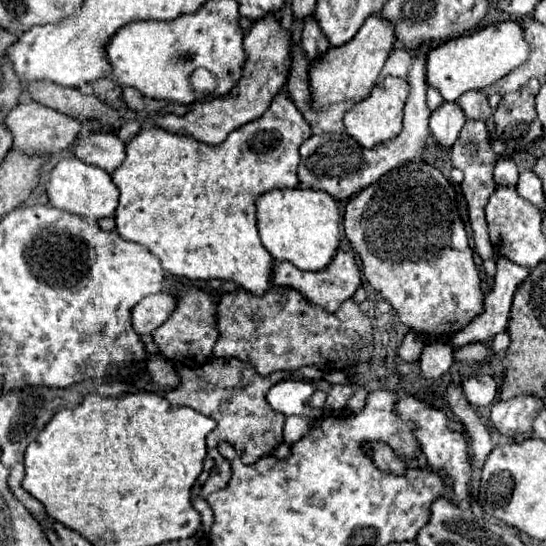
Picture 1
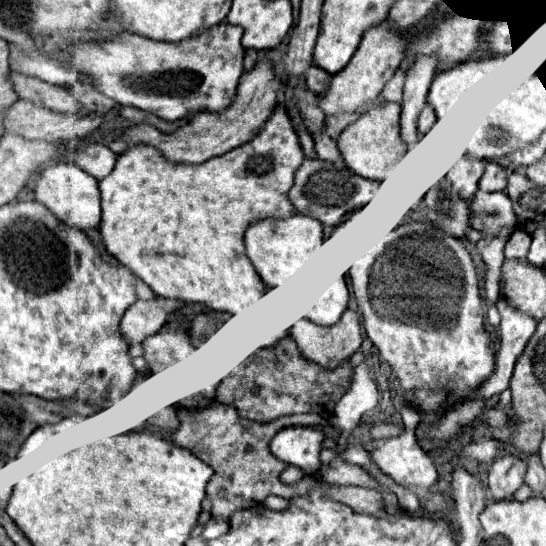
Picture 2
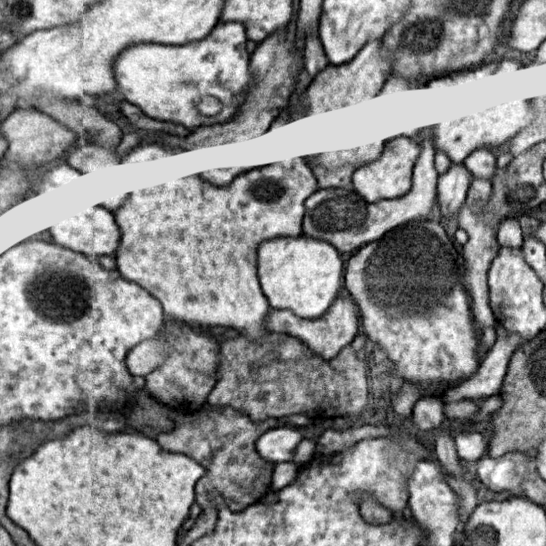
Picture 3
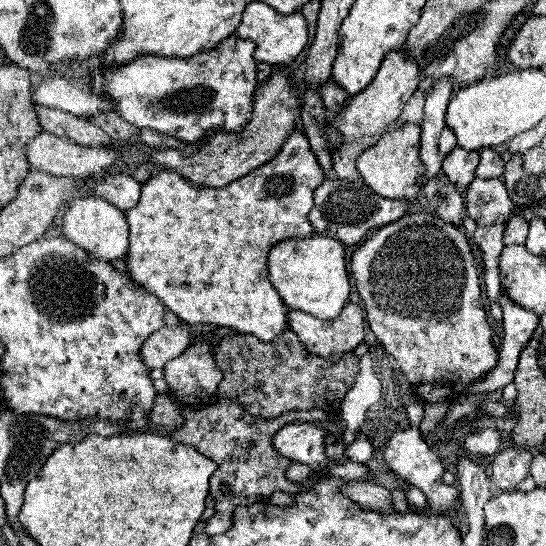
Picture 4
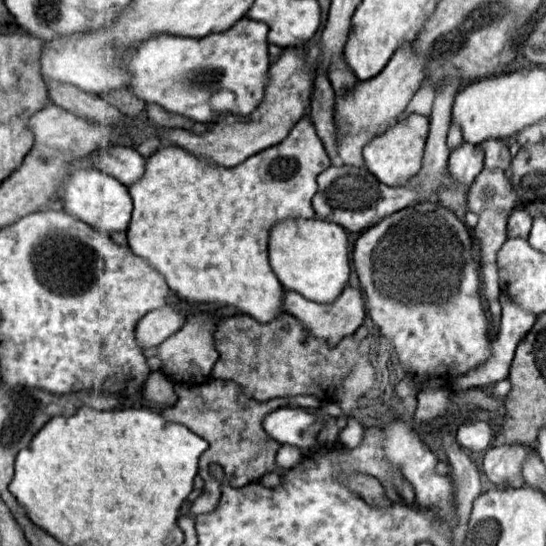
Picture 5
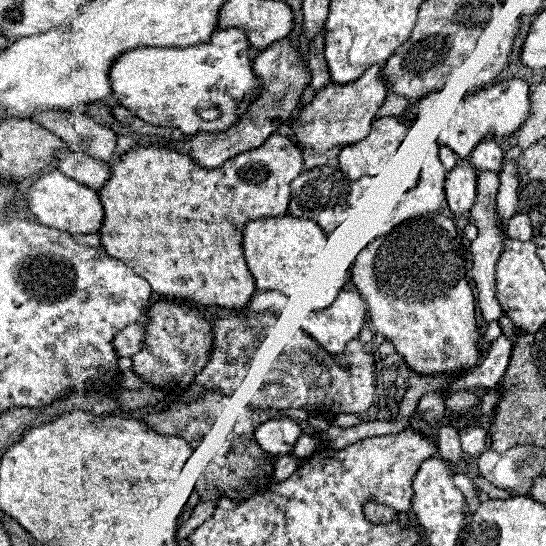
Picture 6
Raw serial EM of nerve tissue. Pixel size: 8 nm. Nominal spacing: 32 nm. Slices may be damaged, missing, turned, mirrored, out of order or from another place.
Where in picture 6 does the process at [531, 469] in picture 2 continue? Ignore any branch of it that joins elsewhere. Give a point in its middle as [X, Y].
[543, 492]

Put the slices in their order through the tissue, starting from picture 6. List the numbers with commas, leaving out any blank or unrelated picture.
6, 3, 1, 5, 4, 2

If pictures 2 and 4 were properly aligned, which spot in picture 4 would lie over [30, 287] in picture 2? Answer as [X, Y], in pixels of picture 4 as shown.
[55, 316]

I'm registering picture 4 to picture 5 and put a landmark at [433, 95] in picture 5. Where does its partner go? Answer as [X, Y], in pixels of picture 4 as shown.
[424, 104]

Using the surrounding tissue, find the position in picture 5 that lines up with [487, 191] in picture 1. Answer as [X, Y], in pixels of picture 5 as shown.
[499, 238]

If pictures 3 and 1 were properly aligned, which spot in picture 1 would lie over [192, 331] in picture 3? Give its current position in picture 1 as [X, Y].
[193, 284]

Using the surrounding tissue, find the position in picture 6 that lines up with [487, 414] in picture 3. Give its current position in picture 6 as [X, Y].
[491, 407]

